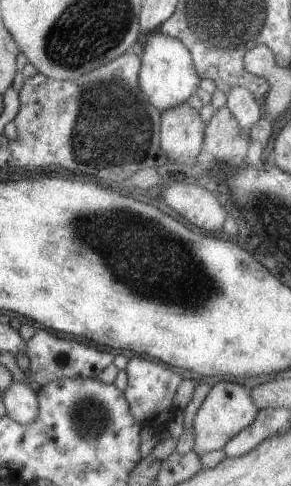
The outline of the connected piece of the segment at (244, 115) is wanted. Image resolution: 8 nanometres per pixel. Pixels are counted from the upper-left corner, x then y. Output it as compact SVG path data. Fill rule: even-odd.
M234 86L227 93L227 106L246 132L265 114L258 98L242 86Z

